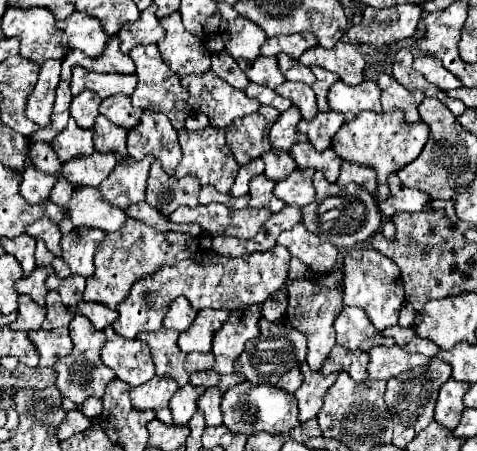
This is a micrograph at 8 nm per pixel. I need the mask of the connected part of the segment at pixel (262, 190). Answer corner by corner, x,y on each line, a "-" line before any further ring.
264,174
254,176
250,180
250,206
252,208
270,208
272,212
280,212
284,202
274,196
274,180
266,178

